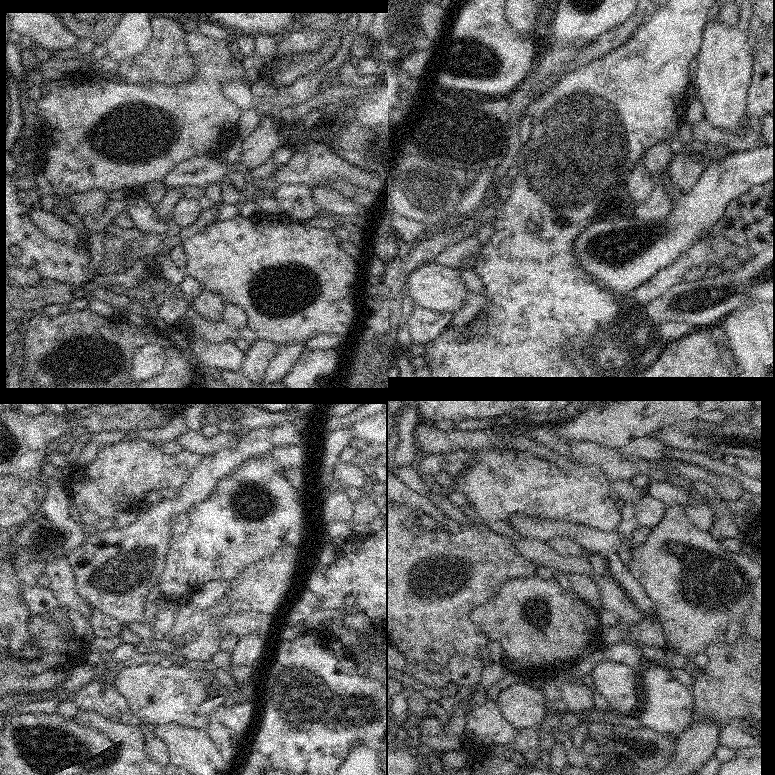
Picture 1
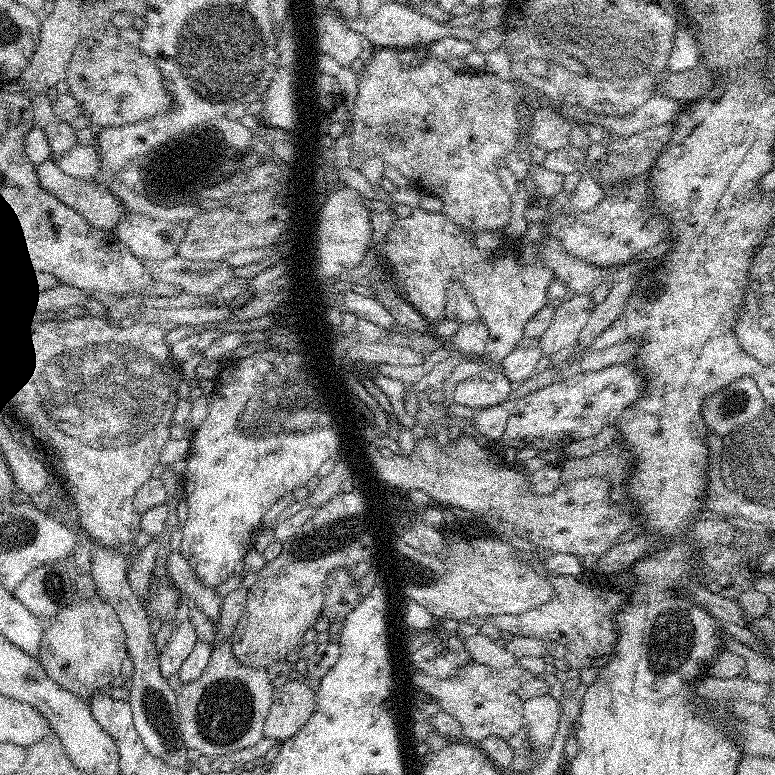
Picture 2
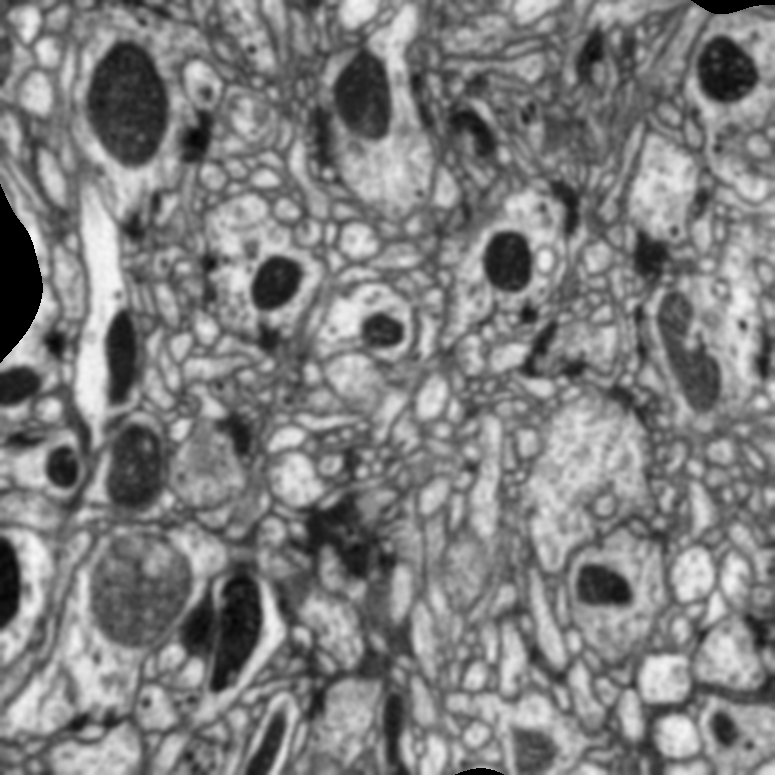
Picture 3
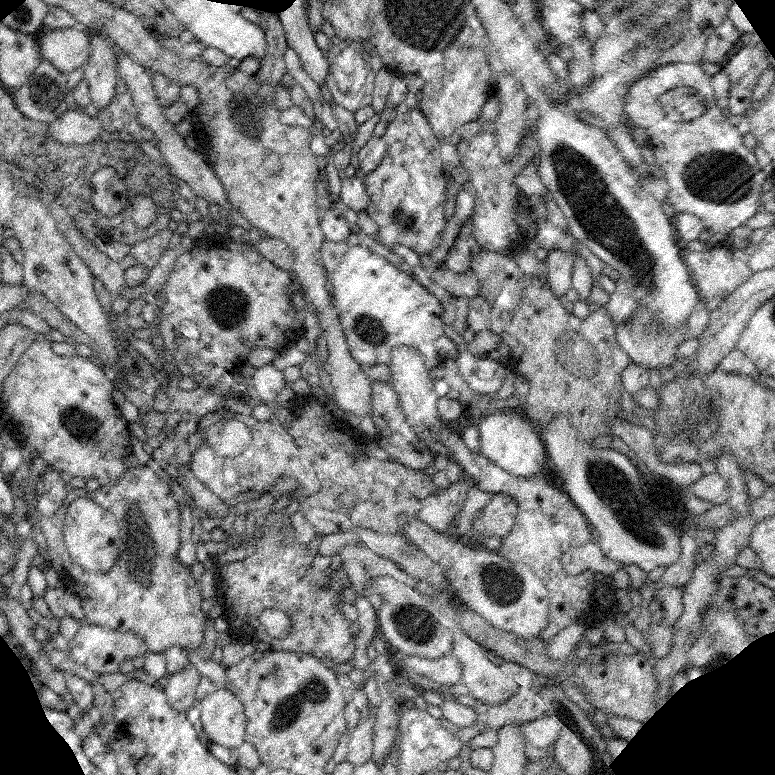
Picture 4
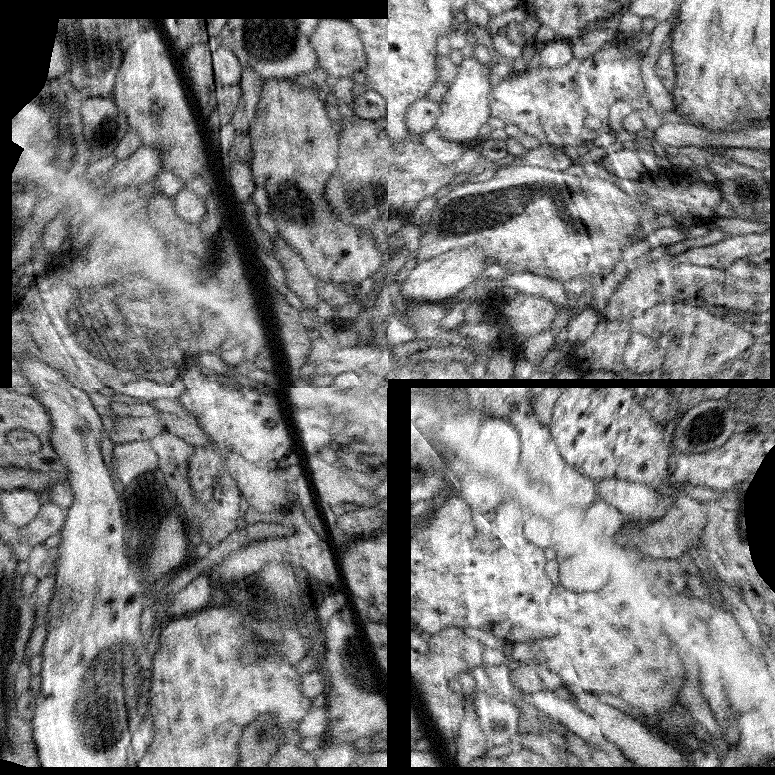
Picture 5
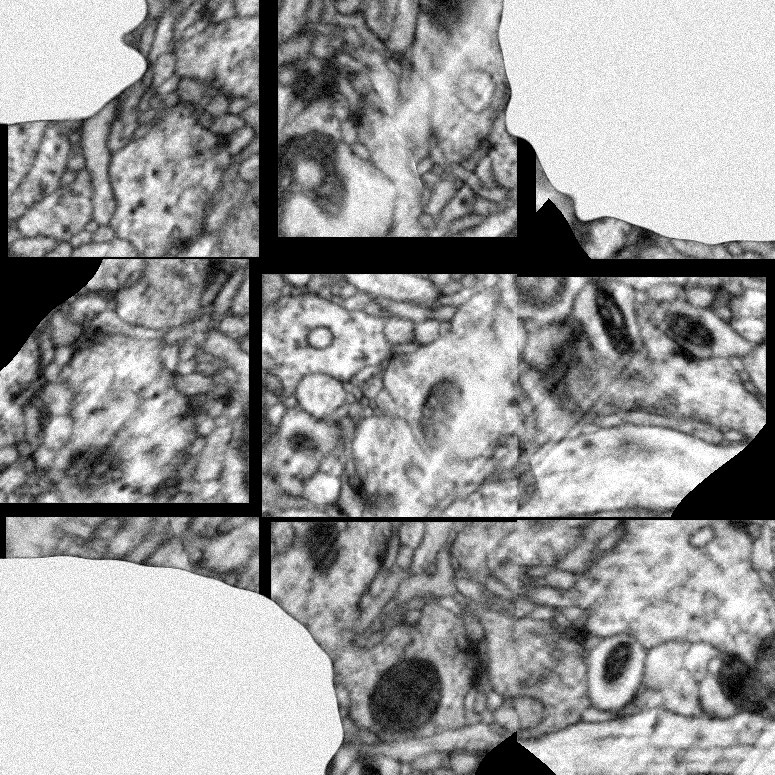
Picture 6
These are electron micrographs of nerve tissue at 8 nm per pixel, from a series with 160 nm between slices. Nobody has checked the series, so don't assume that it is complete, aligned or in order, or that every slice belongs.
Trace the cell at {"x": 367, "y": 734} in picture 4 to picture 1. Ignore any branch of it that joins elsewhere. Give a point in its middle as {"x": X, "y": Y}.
{"x": 539, "y": 552}

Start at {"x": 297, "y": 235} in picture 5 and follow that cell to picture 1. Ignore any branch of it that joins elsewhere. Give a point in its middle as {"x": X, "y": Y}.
{"x": 540, "y": 627}

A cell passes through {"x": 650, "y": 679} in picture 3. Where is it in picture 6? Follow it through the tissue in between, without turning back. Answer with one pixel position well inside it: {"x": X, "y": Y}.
{"x": 321, "y": 487}

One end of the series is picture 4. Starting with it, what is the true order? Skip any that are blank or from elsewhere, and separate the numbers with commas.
4, 3, 1, 6, 5, 2

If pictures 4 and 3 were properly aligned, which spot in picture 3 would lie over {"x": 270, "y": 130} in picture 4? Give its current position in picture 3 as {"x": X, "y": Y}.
{"x": 359, "y": 129}

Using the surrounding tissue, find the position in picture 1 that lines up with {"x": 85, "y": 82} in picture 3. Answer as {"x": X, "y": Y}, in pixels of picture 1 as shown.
{"x": 124, "y": 99}

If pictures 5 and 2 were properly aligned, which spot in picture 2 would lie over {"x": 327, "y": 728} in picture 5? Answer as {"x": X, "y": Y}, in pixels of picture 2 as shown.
{"x": 362, "y": 73}

